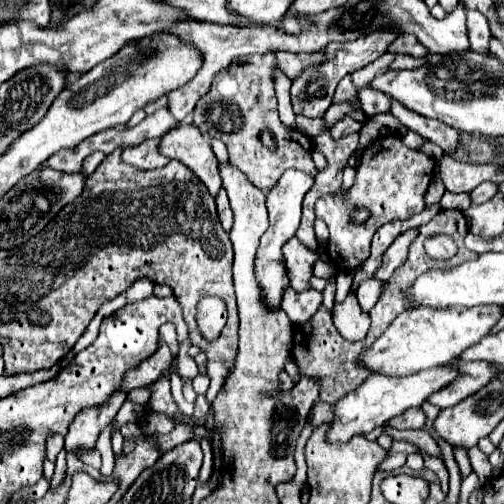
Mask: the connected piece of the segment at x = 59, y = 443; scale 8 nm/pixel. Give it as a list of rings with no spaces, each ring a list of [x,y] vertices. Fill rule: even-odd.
[[[51,436],[47,442],[47,458],[55,462],[57,454],[63,450],[63,436]]]

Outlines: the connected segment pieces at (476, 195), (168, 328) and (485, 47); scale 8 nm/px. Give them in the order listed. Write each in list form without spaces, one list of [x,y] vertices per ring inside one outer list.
[[[483,182],[483,184],[479,184],[473,192],[471,192],[471,202],[473,204],[479,204],[479,202],[485,202],[485,200],[489,200],[489,198],[493,198],[495,194],[497,194],[497,184],[495,182]]]
[[[163,324],[163,326],[161,326],[161,334],[163,334],[163,340],[167,342],[167,346],[171,348],[171,352],[177,354],[177,350],[179,350],[179,342],[177,342],[175,326],[173,326],[173,324]]]
[[[467,10],[467,34],[475,52],[489,52],[489,24],[479,10]]]

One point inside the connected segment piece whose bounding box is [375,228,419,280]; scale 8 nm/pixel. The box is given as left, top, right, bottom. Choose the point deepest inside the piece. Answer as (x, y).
(396, 254)

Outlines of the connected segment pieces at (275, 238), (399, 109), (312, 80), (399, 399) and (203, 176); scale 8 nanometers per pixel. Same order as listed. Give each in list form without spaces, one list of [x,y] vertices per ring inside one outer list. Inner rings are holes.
[[[287,170],[275,184],[275,188],[271,188],[267,192],[267,210],[269,210],[269,228],[267,232],[261,236],[261,244],[257,250],[257,258],[255,258],[255,278],[259,280],[261,286],[261,296],[263,298],[263,306],[269,312],[277,312],[281,310],[281,300],[285,294],[285,288],[289,288],[289,278],[287,278],[287,268],[283,262],[283,246],[295,236],[299,224],[301,224],[301,202],[303,196],[307,194],[307,190],[313,186],[313,176],[299,172],[299,170]]]
[[[391,100],[391,114],[409,130],[421,134],[423,138],[435,142],[437,146],[441,146],[445,152],[453,150],[457,146],[459,140],[459,130],[439,122],[439,120],[427,120],[425,116],[419,116],[417,112],[411,112],[407,108],[403,108],[401,104],[395,104],[395,100]]]
[[[379,30],[379,32],[373,32],[369,36],[351,40],[351,42],[331,42],[331,44],[327,44],[327,48],[323,50],[325,60],[321,64],[307,64],[303,68],[301,76],[297,80],[293,80],[293,84],[291,84],[293,112],[295,114],[305,114],[309,118],[321,118],[325,114],[325,110],[331,106],[333,92],[335,92],[339,80],[345,74],[355,72],[357,68],[363,68],[369,62],[373,62],[375,58],[379,58],[395,38],[397,38],[395,30]]]
[[[459,360],[439,366],[439,368],[429,368],[429,370],[411,374],[411,376],[375,376],[375,374],[371,374],[357,390],[353,390],[351,394],[347,394],[345,398],[341,398],[335,404],[337,418],[331,422],[331,430],[327,434],[329,440],[343,442],[355,434],[371,432],[375,426],[383,426],[393,416],[403,414],[409,406],[421,406],[429,396],[443,390],[447,384],[451,384],[459,376],[457,362]]]
[[[177,124],[175,130],[161,136],[159,152],[191,168],[199,180],[205,182],[213,196],[219,192],[221,178],[217,172],[217,158],[211,150],[209,140],[199,132],[199,128],[193,124]]]

